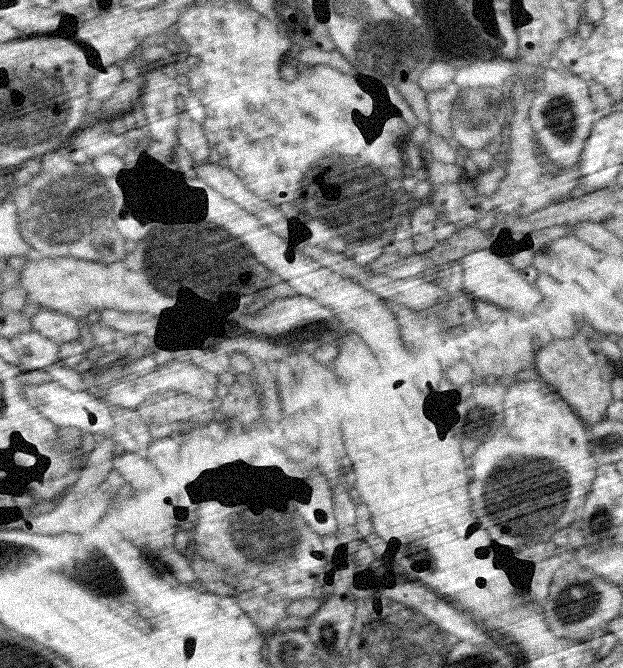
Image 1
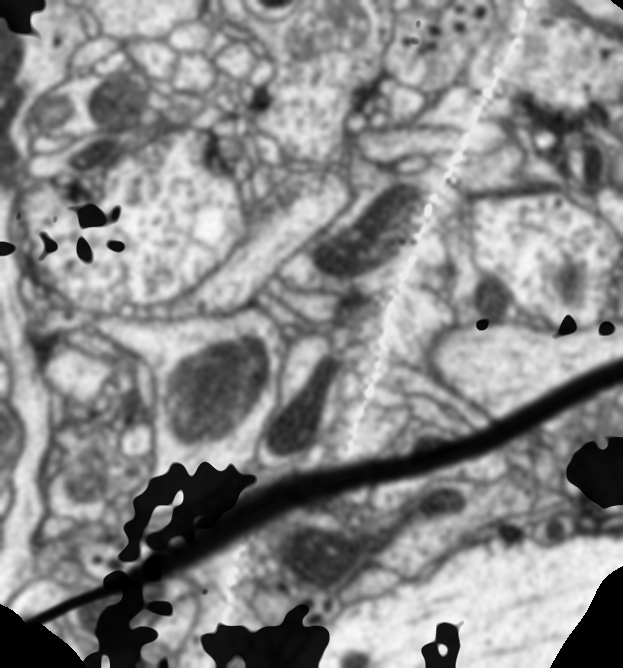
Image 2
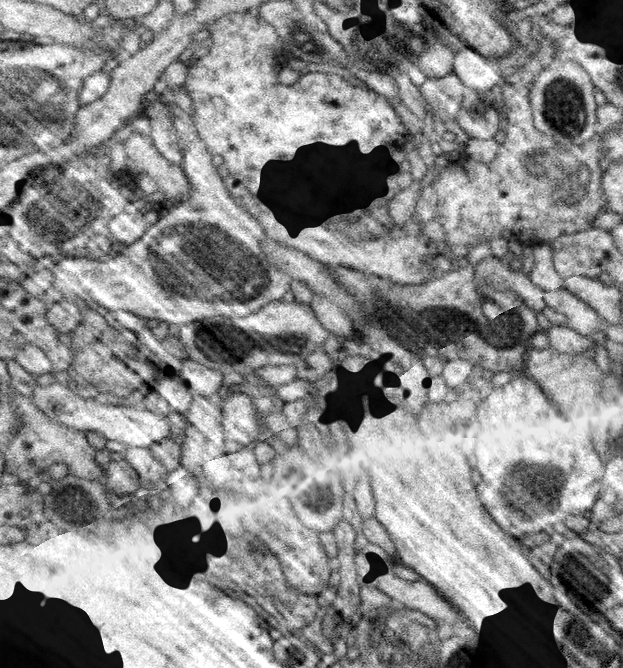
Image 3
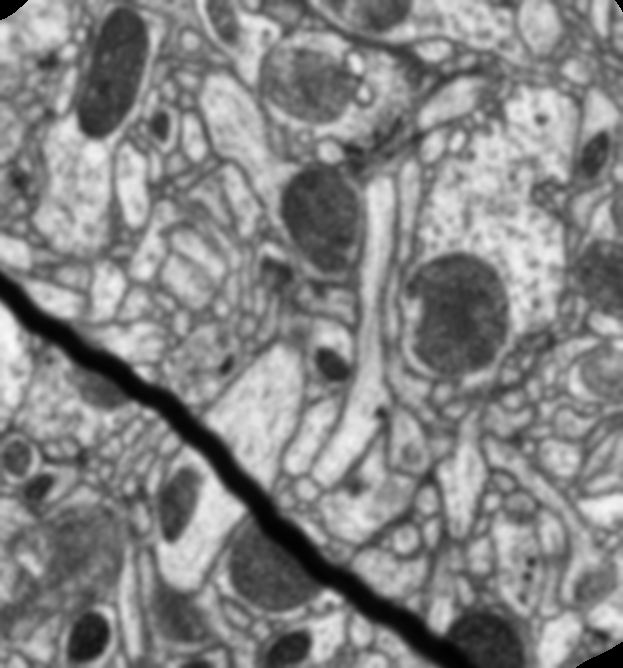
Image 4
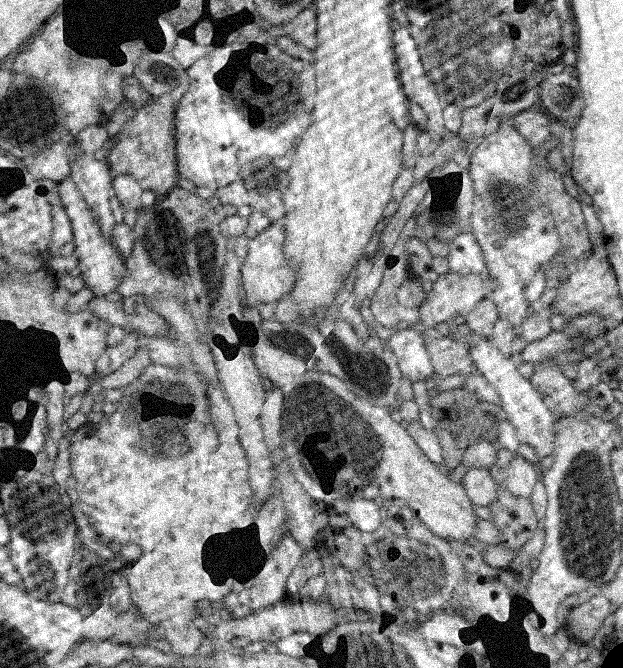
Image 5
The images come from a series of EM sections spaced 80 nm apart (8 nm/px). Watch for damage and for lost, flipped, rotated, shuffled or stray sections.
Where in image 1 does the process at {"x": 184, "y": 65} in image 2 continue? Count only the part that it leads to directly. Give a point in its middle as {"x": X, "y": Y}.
{"x": 439, "y": 102}

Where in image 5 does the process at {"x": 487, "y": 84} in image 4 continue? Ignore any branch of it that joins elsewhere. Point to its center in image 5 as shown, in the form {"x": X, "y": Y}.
{"x": 269, "y": 584}

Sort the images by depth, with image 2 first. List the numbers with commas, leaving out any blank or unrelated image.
2, 3, 5, 1, 4

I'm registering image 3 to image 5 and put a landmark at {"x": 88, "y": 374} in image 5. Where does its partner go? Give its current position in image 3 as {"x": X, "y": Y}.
{"x": 433, "y": 185}

